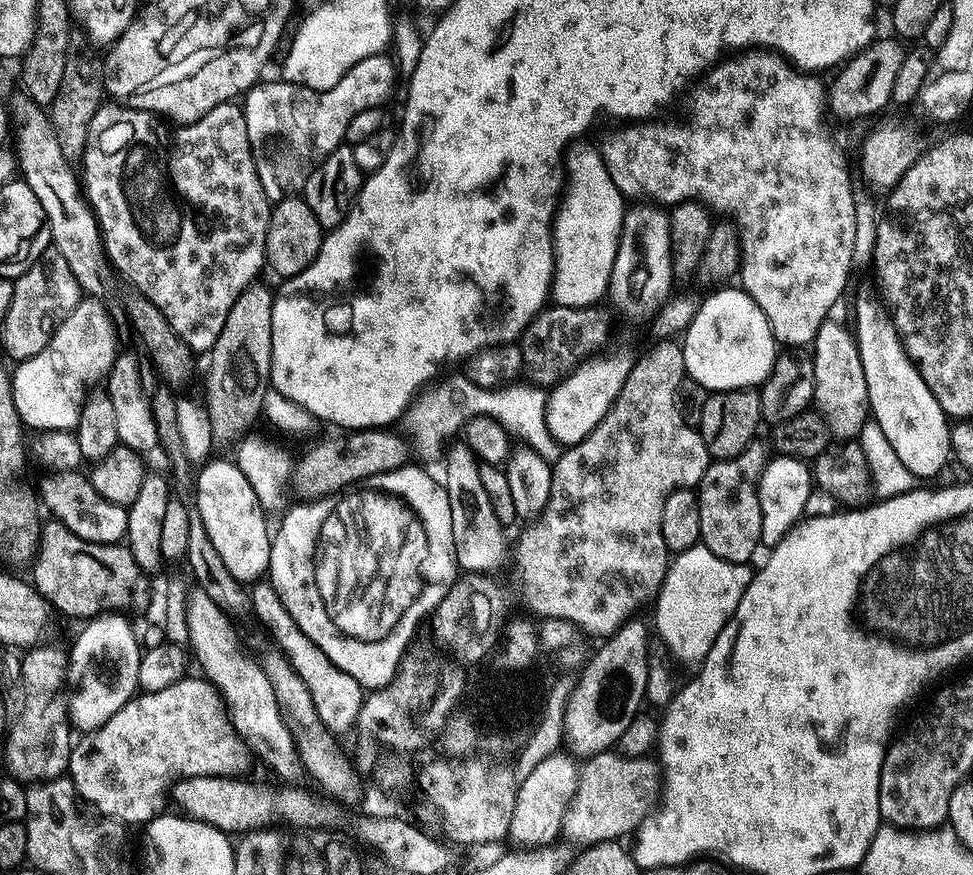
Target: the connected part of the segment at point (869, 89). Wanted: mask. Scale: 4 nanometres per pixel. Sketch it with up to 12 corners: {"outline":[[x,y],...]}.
{"outline":[[873,40],[835,73],[826,108],[864,120],[892,104],[905,49]]}

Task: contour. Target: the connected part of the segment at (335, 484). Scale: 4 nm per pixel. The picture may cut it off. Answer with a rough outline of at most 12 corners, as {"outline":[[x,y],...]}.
{"outline":[[365,428],[295,462],[301,501],[405,467],[404,440]]}

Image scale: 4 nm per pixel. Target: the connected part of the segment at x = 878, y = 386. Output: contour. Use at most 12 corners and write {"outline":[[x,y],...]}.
{"outline":[[857,302],[868,408],[917,478],[952,456],[950,418],[891,315]]}

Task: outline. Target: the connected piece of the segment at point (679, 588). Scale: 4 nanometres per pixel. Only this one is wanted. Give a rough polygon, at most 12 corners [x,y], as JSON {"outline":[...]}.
{"outline":[[701,543],[654,600],[673,661],[704,663],[753,575]]}

